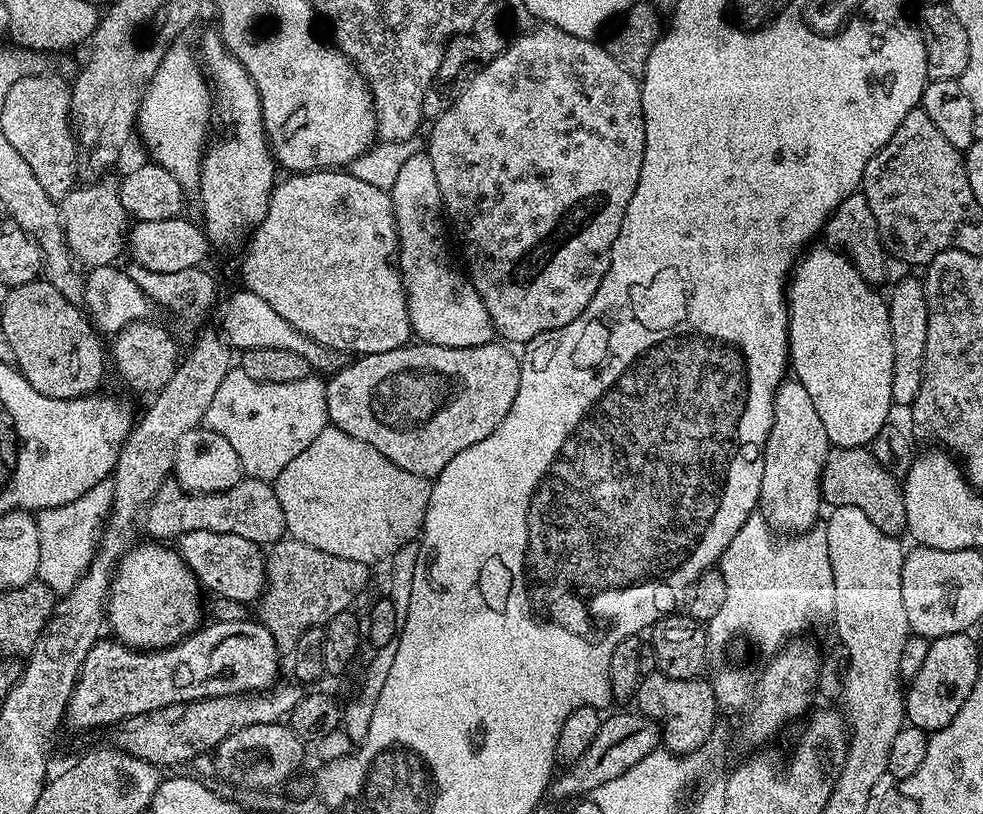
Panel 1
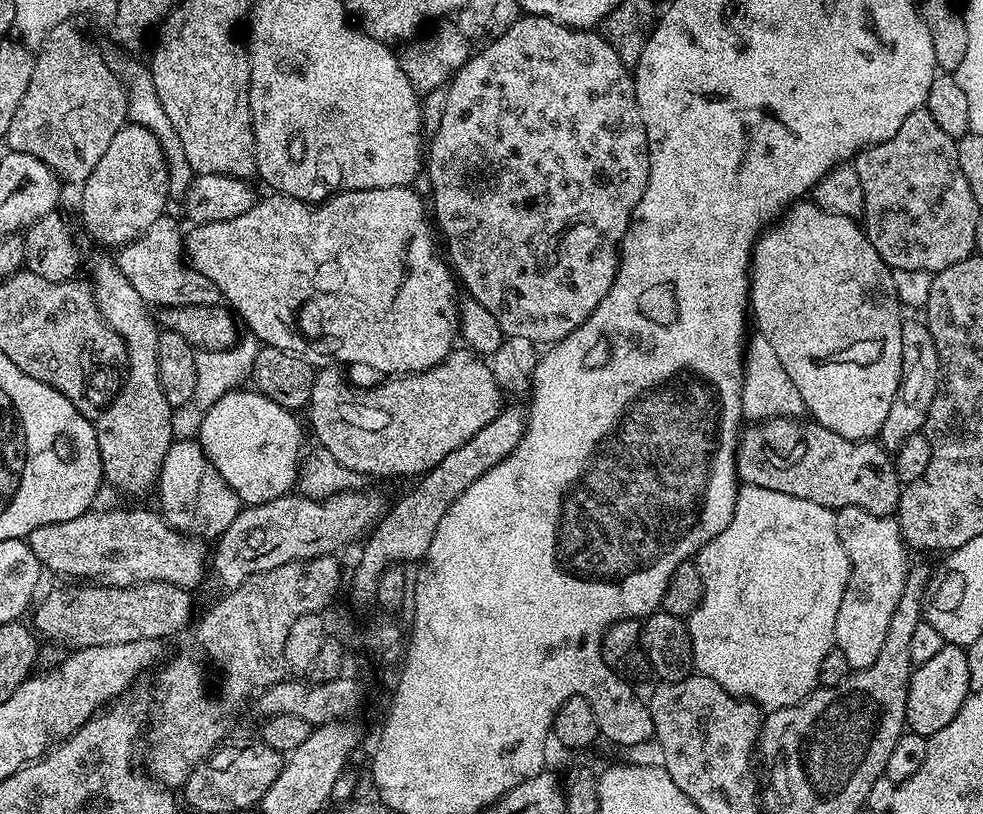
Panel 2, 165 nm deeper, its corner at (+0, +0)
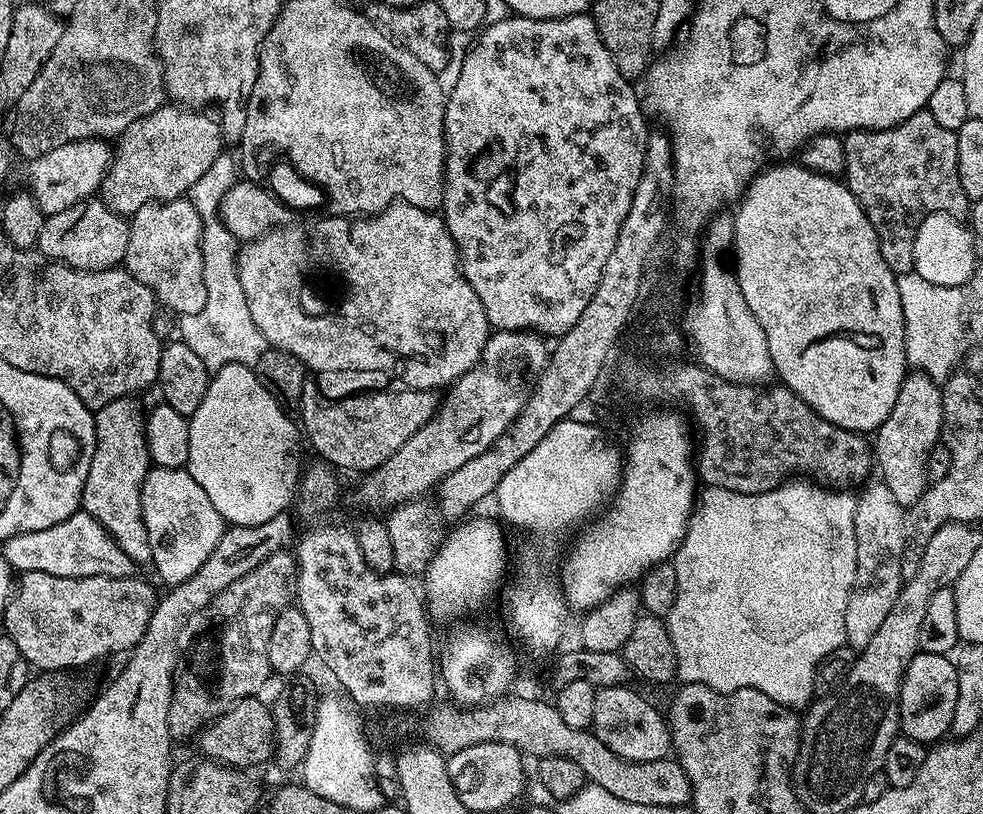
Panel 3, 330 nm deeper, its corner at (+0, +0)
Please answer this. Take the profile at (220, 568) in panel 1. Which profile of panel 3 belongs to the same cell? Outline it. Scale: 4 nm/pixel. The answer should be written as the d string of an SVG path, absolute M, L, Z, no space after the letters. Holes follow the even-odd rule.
M77 510L70 518L58 522L58 526L50 526L46 530L16 532L14 538L3 541L2 554L17 573L37 572L54 574L58 578L82 578L83 576L130 576L134 572L134 561L120 549L116 539L83 510Z

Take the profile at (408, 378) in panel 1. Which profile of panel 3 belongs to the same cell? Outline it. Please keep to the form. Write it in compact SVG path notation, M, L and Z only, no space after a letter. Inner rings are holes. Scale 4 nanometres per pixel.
M312 378L305 379L302 390L302 402L298 409L299 419L302 421L302 432L312 443L312 448L317 452L321 461L327 462L337 469L349 468L352 472L367 474L378 467L390 454L402 446L402 442L409 440L426 422L432 420L438 407L438 396L435 391L421 392L419 390L403 390L404 392L368 392L365 396L348 396L345 400L327 400L320 393L318 385Z

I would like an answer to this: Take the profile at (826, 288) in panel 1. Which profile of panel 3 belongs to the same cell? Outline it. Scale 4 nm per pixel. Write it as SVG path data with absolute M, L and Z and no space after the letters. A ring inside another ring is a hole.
M777 162L765 168L752 177L742 199L735 205L731 251L736 252L734 271L742 298L746 298L746 306L750 306L754 318L758 318L758 326L762 326L762 334L766 334L766 346L770 346L775 375L780 375L779 383L798 394L798 398L802 398L802 402L806 402L819 416L826 418L826 422L851 432L875 433L882 422L886 422L890 410L894 410L894 402L898 402L898 390L909 371L904 345L904 315L902 298L898 298L897 273L886 266L886 258L882 258L882 250L878 246L878 234L874 234L870 218L866 218L858 198L854 198L847 184L830 176L814 174L799 162Z

